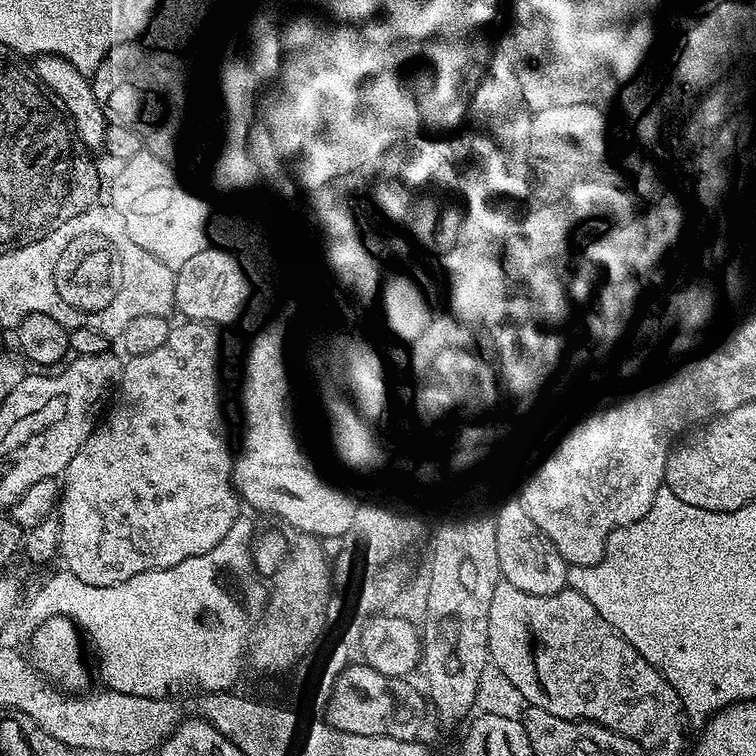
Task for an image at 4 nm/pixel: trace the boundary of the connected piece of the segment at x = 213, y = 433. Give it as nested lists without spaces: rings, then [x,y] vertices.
[[[180,322],[168,333],[166,342],[150,350],[150,354],[142,354],[138,358],[123,361],[115,385],[116,401],[108,412],[108,417],[95,425],[85,444],[70,459],[68,468],[62,473],[62,487],[58,497],[58,519],[60,523],[60,543],[58,556],[64,559],[63,567],[77,575],[82,582],[92,586],[112,586],[114,583],[125,582],[143,571],[158,571],[162,568],[176,566],[186,558],[206,554],[216,550],[226,532],[238,517],[236,504],[238,498],[234,493],[230,475],[232,472],[233,453],[230,444],[224,441],[224,424],[220,421],[220,408],[216,405],[216,363],[220,360],[220,336],[211,324]]]

